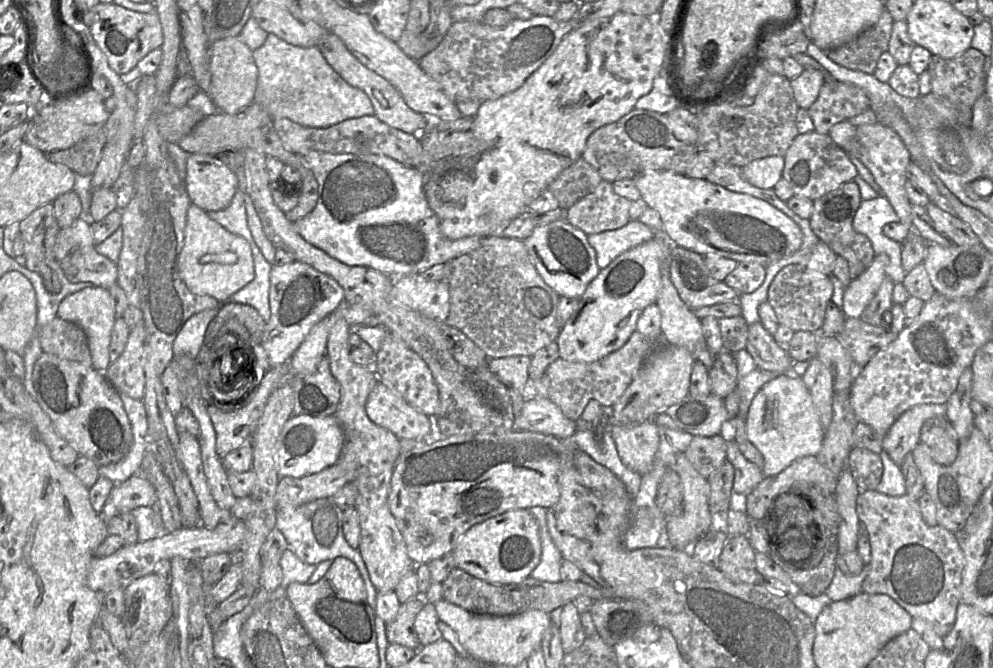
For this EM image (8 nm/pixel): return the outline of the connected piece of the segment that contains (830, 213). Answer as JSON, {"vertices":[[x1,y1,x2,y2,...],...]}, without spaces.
{"vertices":[[853,180,815,200,813,213,809,219,810,227,817,238,847,261,852,280,867,270,875,256,870,240,856,232,852,225,861,202,860,188]]}

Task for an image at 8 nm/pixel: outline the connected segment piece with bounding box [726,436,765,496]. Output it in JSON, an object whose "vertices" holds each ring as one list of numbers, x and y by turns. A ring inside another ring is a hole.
{"vertices":[[729,436,727,438,726,460,734,467,732,489,739,496,748,495,765,477,759,467,744,457,735,441]]}

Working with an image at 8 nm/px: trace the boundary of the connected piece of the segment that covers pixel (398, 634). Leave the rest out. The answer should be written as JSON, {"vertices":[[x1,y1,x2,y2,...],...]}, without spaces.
{"vertices":[[418,596,400,605,396,618,386,626,389,644,400,644,417,649,420,643,414,629,414,622,424,603,423,597]]}

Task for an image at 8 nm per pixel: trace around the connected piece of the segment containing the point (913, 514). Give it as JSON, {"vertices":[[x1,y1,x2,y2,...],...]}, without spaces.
{"vertices":[[860,491,856,512,871,545,870,571,862,582,862,593,890,596,913,618,925,620,940,637,946,636,953,628,960,603,964,566,961,540,940,525,927,525,918,501,906,494,895,497]]}

